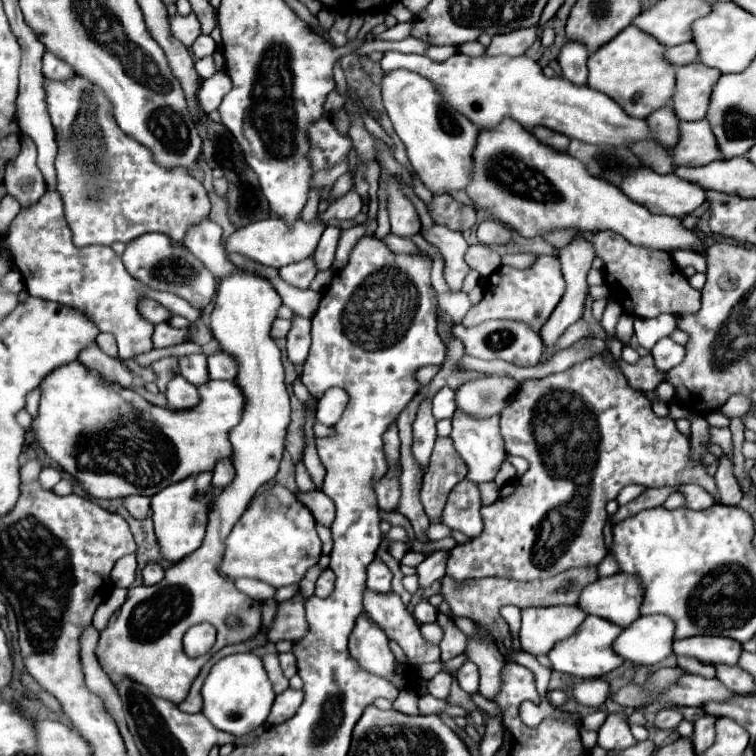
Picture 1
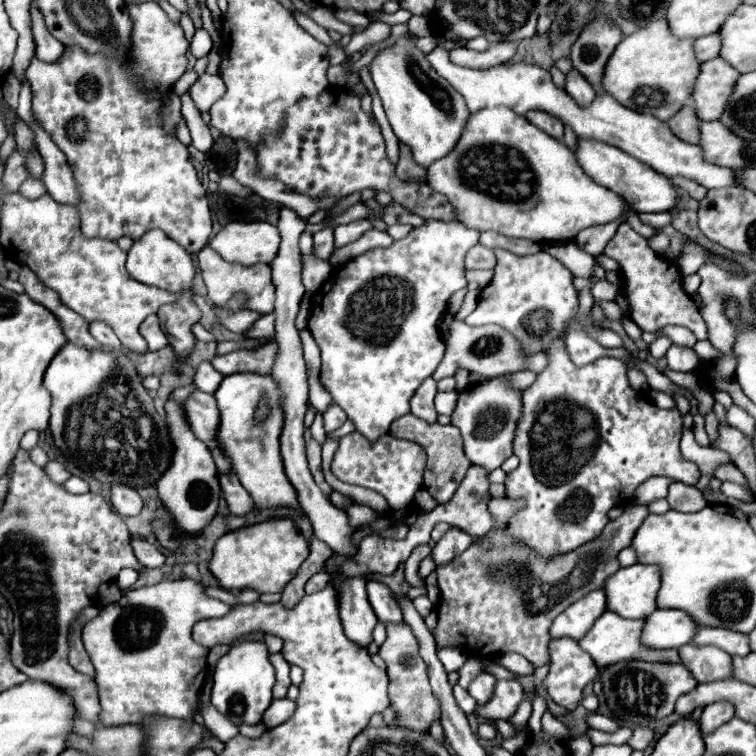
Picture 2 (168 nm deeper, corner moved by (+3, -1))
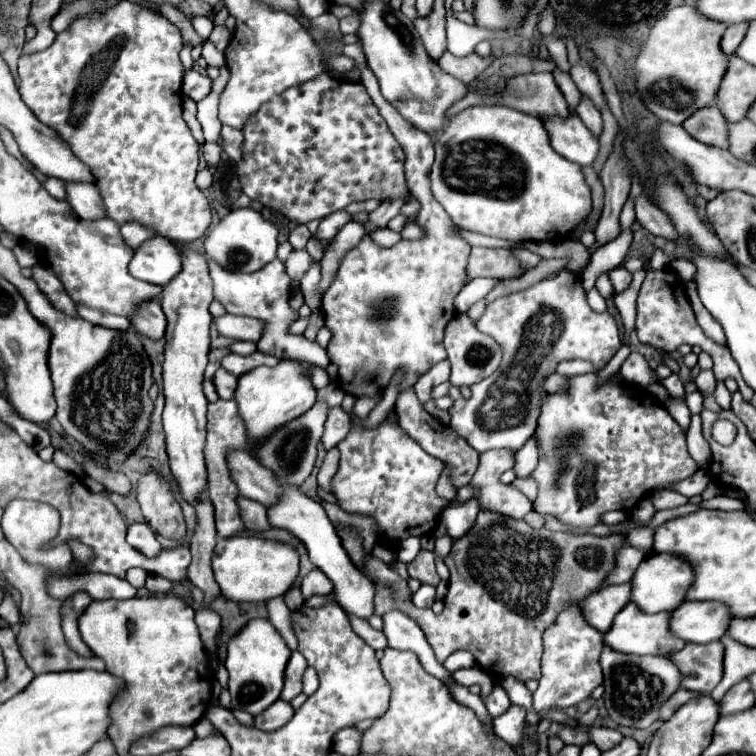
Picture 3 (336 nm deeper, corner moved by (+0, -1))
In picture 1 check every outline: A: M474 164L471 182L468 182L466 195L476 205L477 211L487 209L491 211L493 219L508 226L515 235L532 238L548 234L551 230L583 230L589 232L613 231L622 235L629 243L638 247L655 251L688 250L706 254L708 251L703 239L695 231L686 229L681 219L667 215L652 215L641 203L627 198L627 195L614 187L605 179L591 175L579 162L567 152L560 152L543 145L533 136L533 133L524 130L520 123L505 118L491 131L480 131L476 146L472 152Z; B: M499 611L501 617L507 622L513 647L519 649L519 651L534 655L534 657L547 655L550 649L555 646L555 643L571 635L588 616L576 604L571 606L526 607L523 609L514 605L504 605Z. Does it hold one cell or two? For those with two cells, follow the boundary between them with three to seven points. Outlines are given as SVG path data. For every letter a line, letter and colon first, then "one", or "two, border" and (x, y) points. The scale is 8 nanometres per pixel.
A: one
B: two, border (521, 609), (520, 627), (517, 634), (518, 642), (523, 650)

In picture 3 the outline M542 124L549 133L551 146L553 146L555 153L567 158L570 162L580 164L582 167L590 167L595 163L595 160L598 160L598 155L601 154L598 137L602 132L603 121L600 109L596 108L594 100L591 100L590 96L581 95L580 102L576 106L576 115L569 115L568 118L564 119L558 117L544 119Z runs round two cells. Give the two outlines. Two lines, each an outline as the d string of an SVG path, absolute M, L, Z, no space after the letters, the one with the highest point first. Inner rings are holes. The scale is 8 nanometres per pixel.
M582 94L578 106L576 106L576 115L581 118L587 129L594 133L596 137L600 136L602 132L602 117L600 109L596 108L594 100L591 100L590 96Z
M579 116L552 117L544 119L542 124L549 133L555 153L582 167L590 167L598 160L601 154L599 139L587 129Z

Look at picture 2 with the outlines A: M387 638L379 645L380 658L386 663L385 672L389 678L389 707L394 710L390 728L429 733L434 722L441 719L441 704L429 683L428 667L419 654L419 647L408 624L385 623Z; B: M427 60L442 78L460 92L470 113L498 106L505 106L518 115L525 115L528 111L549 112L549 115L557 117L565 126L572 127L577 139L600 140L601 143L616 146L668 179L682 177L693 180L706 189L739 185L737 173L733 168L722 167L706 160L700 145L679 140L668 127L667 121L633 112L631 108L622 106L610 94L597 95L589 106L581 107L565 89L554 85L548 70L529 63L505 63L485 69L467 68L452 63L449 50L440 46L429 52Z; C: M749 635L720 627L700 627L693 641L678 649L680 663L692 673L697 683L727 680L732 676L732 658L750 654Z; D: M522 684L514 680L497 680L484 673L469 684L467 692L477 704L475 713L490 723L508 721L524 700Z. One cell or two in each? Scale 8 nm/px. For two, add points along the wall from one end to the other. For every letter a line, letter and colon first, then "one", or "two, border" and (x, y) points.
A: one
B: one
C: two, border (690, 643), (696, 645), (715, 645), (732, 657)
D: two, border (497, 680), (491, 698), (483, 705), (477, 707)

